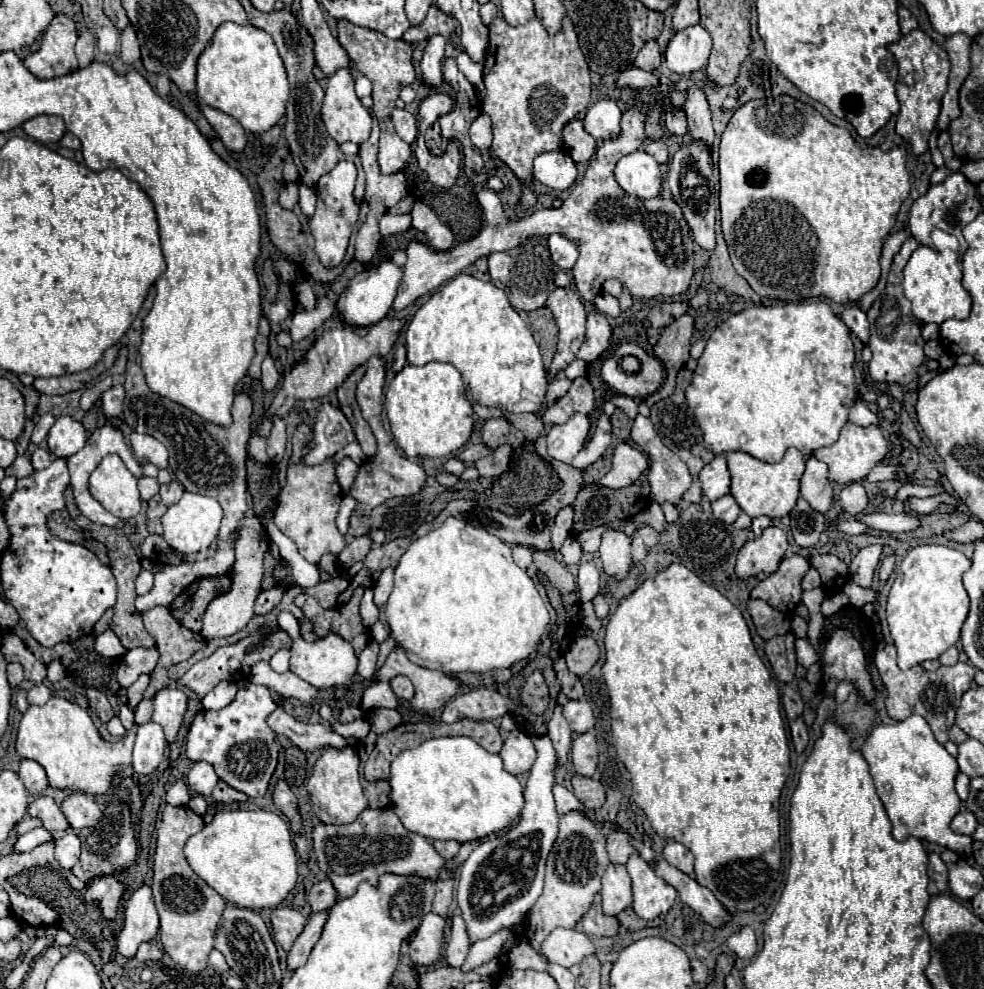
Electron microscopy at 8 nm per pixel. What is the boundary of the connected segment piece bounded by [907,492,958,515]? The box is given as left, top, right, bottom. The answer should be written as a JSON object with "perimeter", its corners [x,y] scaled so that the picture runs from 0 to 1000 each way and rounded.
{"perimeter":[[[960,497],[948,503],[932,504],[926,503],[922,506],[925,515],[934,521],[944,520],[957,509],[973,513],[973,505],[966,499]]]}

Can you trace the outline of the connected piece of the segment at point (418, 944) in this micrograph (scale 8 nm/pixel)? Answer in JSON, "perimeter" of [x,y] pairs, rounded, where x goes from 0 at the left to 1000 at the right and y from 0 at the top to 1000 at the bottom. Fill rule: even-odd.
{"perimeter":[[[440,922],[432,924],[428,930],[422,948],[416,954],[416,969],[424,977],[438,977],[448,967],[448,952],[450,952],[450,938],[452,930]]]}

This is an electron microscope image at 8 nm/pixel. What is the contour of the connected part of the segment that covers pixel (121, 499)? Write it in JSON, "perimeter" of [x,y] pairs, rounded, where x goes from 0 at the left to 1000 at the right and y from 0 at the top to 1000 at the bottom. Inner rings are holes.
{"perimeter":[[[111,459],[95,475],[90,485],[95,504],[121,526],[137,524],[143,516],[139,483],[119,459]]]}

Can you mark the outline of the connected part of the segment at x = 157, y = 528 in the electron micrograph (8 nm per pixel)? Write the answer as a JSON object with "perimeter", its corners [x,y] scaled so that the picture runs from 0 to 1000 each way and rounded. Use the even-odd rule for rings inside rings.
{"perimeter":[[[155,502],[151,506],[151,514],[149,514],[149,536],[151,536],[151,540],[166,540],[164,522],[168,520],[168,516],[170,516],[170,512],[166,512],[162,502]]]}

